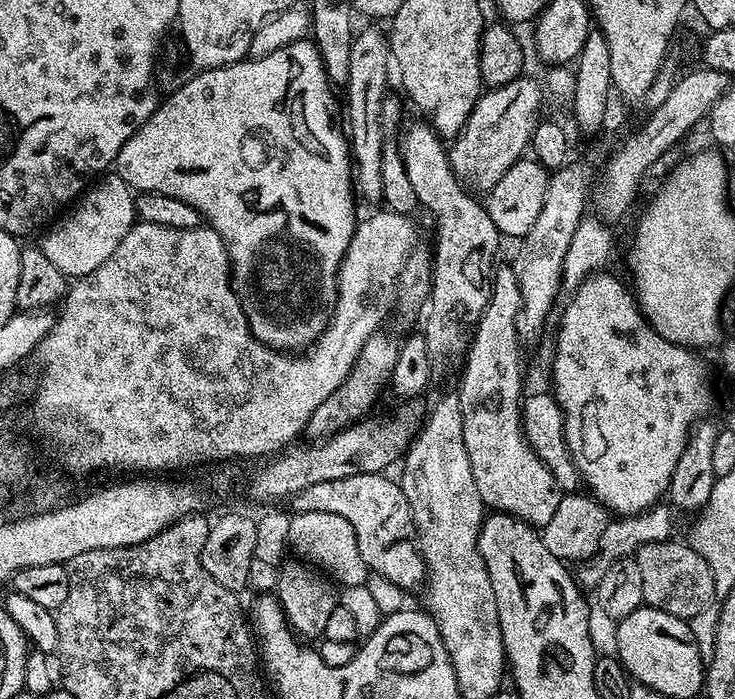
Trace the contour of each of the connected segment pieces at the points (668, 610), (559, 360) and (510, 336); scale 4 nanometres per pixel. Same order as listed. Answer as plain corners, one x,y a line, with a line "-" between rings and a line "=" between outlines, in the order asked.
673,538
641,544
634,555
638,571
642,573
644,604
666,614
674,614
680,620
689,621
717,599
715,574
711,572
704,557
696,553
688,542
679,544
678,540
=
597,270
575,286
571,293
573,296
569,298
568,305
560,316
560,329
556,332
556,357
552,360
552,366
550,365
550,391
556,397
564,415
566,446
570,450
574,466
580,472
581,481
586,488
588,484
587,491
599,500
609,513
617,517
637,516
647,508
653,507
669,491
671,475
674,474
683,448
687,446
689,432
697,421
705,419
710,413
708,411
712,408
712,384
708,381
708,372
704,369
703,362
695,357
697,355
678,344
671,344
656,333
640,313
633,295
624,290
623,284
616,277
607,276
605,272
=
497,267
490,281
490,295
484,313
470,337
466,355
463,357
464,373
460,376
460,415
464,418
462,434
466,454
470,458
470,470
474,474
474,486
482,498
485,509
496,514
513,516
533,528
540,530
540,466
538,454
524,440
524,429
520,426
522,393
526,388
526,376
520,373
520,347
522,341
516,335
516,316
520,313
520,287
511,267

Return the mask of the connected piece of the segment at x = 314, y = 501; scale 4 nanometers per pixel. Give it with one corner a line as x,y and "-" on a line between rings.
359,472
350,478
334,478
330,482
314,482
314,486
306,486
304,490
298,490
298,494
290,497
291,511
293,513
306,511
330,511
341,515
350,522
357,535
358,550
369,573
381,576
389,580
396,588
412,588
419,585
425,579
424,560
420,556
420,549
414,539
412,515
410,506
406,502
406,494
400,489
395,479
387,480
387,475
378,472

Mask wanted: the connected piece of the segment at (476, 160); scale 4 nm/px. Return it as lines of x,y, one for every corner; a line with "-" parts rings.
528,74
521,75
514,82
506,82
506,86
487,89
474,106
470,118
466,118
466,126
462,126
448,148
448,161
456,179
473,193
487,194
498,178
502,178
502,174
525,155
541,115
539,112
540,88

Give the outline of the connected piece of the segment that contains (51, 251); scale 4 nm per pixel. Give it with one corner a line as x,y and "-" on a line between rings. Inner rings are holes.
108,174
95,186
89,187
79,197
78,203
69,207
43,233
45,236
38,240
38,247
46,258
50,258
50,262
54,262
54,266
58,266
58,270
62,270
64,276
79,278
90,274
90,270
98,270
98,266
102,266
102,262
114,254
118,242
126,238
137,220
133,189
121,176

